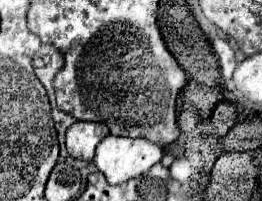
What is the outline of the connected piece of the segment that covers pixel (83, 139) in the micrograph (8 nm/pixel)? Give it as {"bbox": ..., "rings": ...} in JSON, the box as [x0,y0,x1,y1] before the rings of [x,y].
{"bbox":[66,121,108,161],"rings":[[[76,121],[66,131],[66,149],[74,159],[92,161],[96,145],[108,135],[108,127],[104,123],[86,123]]]}

